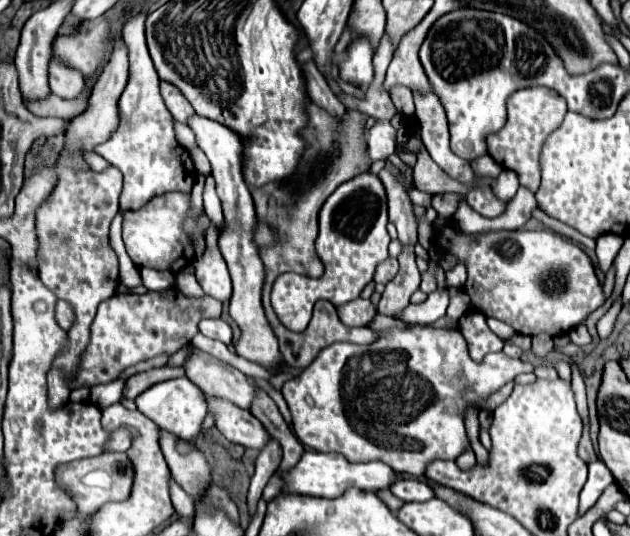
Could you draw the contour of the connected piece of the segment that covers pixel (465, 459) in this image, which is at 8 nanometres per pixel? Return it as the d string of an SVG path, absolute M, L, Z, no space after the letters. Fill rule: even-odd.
M471 447L466 449L457 459L456 462L462 470L467 470L476 464L476 457Z

